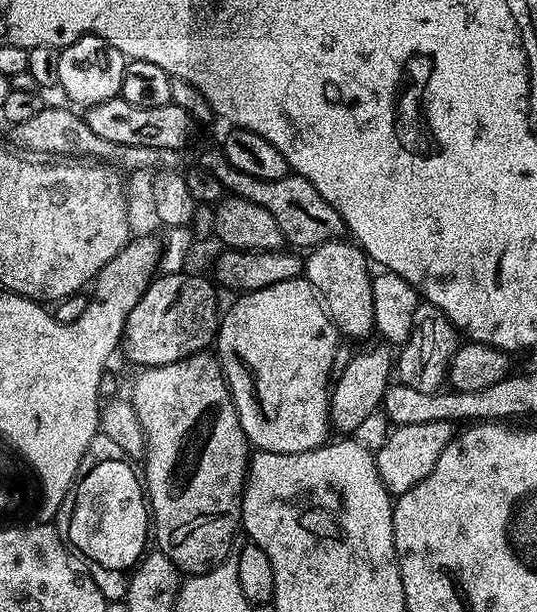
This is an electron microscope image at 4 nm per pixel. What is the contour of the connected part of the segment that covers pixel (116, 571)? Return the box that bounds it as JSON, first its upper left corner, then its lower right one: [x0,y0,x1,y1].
[57,433,149,592]

